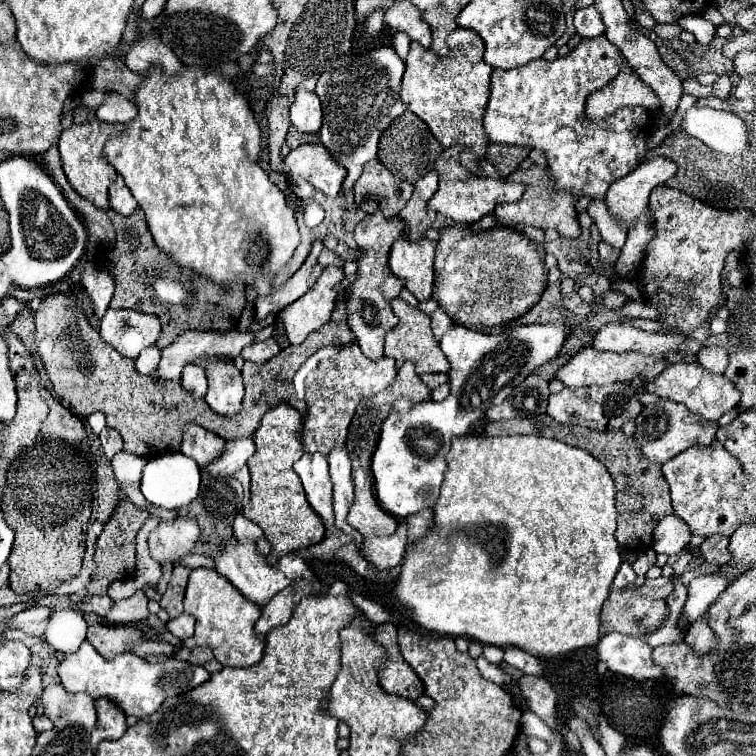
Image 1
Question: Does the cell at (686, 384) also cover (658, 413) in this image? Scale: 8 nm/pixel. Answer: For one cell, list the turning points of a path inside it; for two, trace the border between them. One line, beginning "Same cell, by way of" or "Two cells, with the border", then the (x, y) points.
Two cells, with the border (658, 401), (670, 399), (674, 403), (682, 403), (692, 413), (701, 415), (708, 421), (718, 422)

